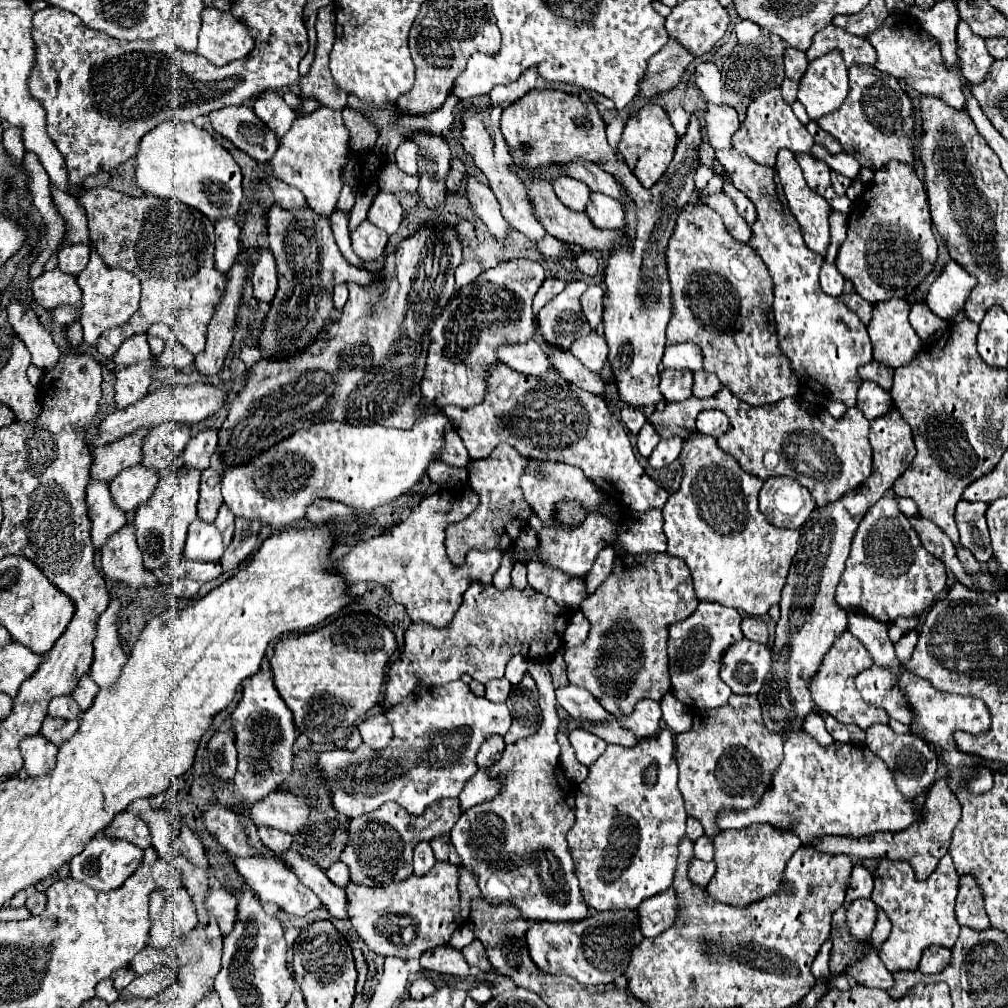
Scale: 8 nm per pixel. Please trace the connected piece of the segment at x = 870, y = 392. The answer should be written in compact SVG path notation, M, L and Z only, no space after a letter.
M864 381L858 389L858 399L856 399L856 407L862 411L862 415L866 419L876 419L880 417L882 413L890 411L892 407L892 399L890 399L890 393L888 391L882 391L882 387L870 383L870 381Z

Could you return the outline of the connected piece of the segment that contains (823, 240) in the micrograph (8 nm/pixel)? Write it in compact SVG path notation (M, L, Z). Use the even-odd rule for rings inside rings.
M780 151L778 153L778 161L776 161L776 171L780 175L786 199L790 203L790 209L794 213L794 217L800 223L800 231L804 235L804 241L808 245L810 251L818 253L820 257L826 257L826 249L830 245L830 229L828 229L828 215L830 215L830 205L826 203L824 197L820 197L818 193L810 191L808 187L804 187L804 177L798 169L798 163L794 161L794 155L790 151Z

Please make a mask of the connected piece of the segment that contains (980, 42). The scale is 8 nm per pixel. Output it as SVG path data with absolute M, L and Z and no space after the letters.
M960 21L956 41L958 41L958 65L962 69L962 75L972 83L982 83L982 79L990 71L990 65L994 63L994 59L986 51L984 39L972 33L966 21Z

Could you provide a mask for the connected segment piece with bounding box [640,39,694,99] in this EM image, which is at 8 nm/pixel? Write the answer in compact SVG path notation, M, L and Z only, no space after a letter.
M670 39L648 63L646 79L642 79L640 95L650 99L658 93L670 91L680 81L686 65L694 59L694 55L682 47L676 39Z

